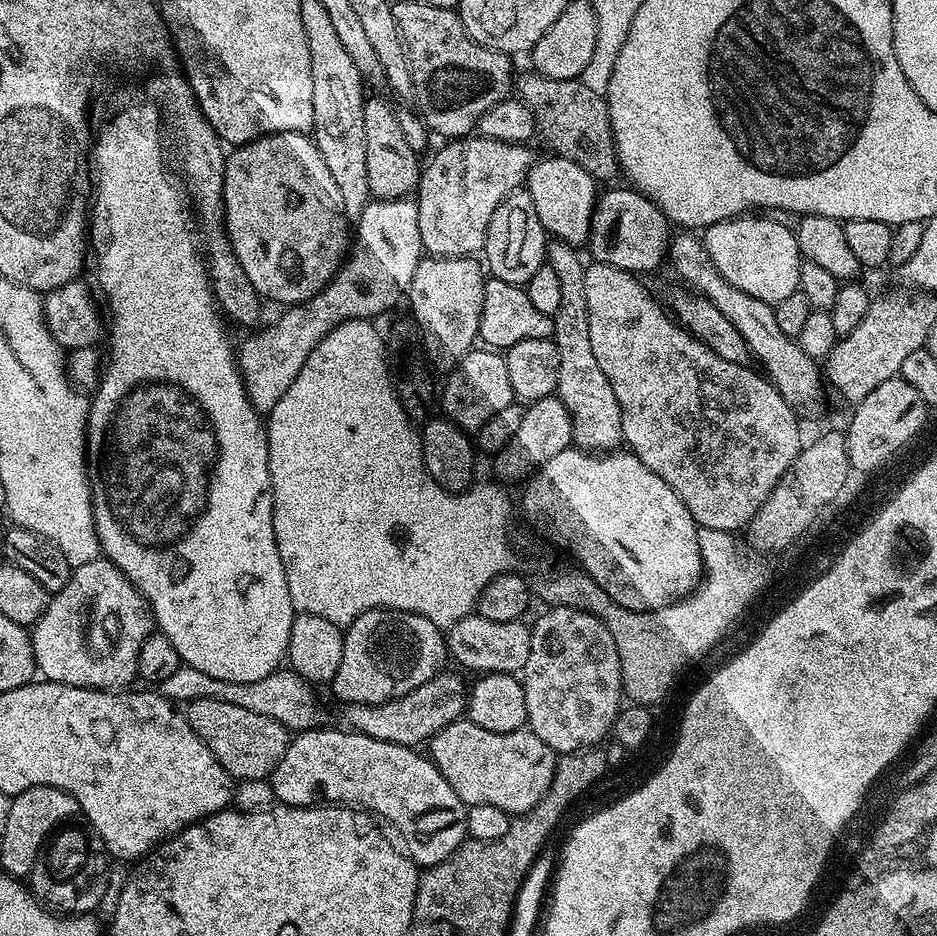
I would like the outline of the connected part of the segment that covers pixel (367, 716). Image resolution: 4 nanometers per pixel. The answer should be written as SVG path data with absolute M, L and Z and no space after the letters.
M441 670L436 673L430 682L422 682L418 690L410 690L410 694L402 694L402 698L394 698L385 704L349 704L343 710L344 716L348 719L347 727L353 732L361 732L363 736L378 738L382 742L401 744L407 748L416 748L431 740L432 736L442 730L455 720L461 719L466 712L466 680L459 676L461 673Z

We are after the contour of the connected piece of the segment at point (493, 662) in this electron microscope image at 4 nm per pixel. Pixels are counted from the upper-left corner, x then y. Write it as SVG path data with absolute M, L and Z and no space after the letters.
M473 614L462 618L453 628L446 632L446 652L461 664L461 669L469 668L472 674L485 672L523 673L526 658L530 658L530 638L532 629L520 620L514 622L490 622L490 618L482 618Z

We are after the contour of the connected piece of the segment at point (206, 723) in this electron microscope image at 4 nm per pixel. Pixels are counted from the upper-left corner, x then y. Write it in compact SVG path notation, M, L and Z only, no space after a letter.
M202 698L193 700L187 705L186 715L194 734L198 734L202 742L206 742L214 758L218 758L218 762L229 776L237 781L268 780L278 766L282 754L286 754L288 749L290 732L282 726L282 722L274 722L274 718L266 718L266 714L254 714L254 710L245 710L243 706L233 706L230 702L218 702L214 698Z

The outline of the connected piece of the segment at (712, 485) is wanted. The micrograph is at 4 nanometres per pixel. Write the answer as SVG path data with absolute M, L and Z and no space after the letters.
M595 262L585 267L584 273L586 274L586 310L590 310L590 347L594 349L594 358L598 361L598 366L602 366L602 374L606 374L610 387L614 389L614 398L618 398L618 406L622 414L623 443L645 466L654 470L654 474L658 474L658 478L662 478L662 482L666 482L666 486L670 486L670 490L674 490L678 498L682 498L686 510L690 510L699 527L726 530L730 533L735 533L736 528L743 529L754 518L754 514L758 514L762 502L770 498L774 486L778 486L782 474L790 470L794 458L800 453L802 439L800 440L800 424L796 421L797 413L782 398L782 394L778 394L778 390L767 376L759 371L751 372L753 370L751 367L726 362L726 358L718 358L718 354L714 354L710 346L706 346L698 337L690 335L681 324L677 324L666 311L663 303L657 297L655 300L648 293L648 288L640 281L643 279L639 275L618 270L609 264Z

